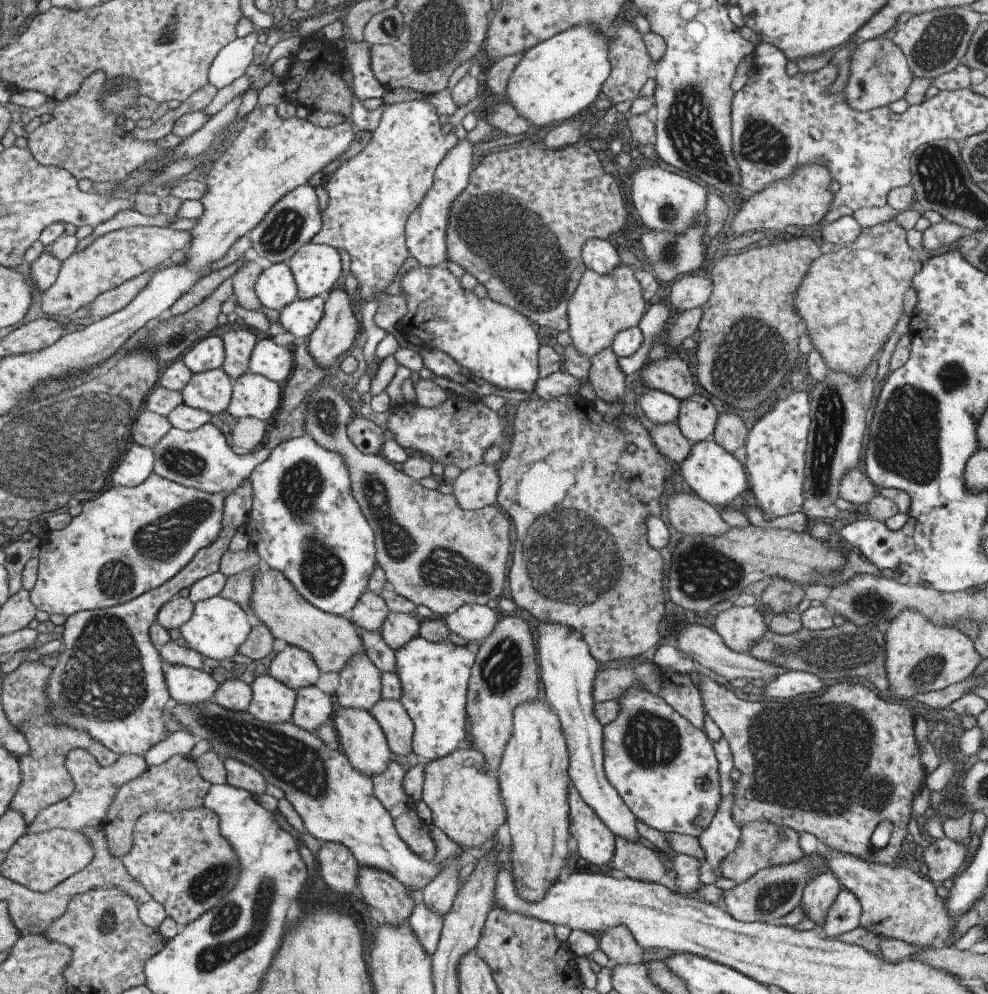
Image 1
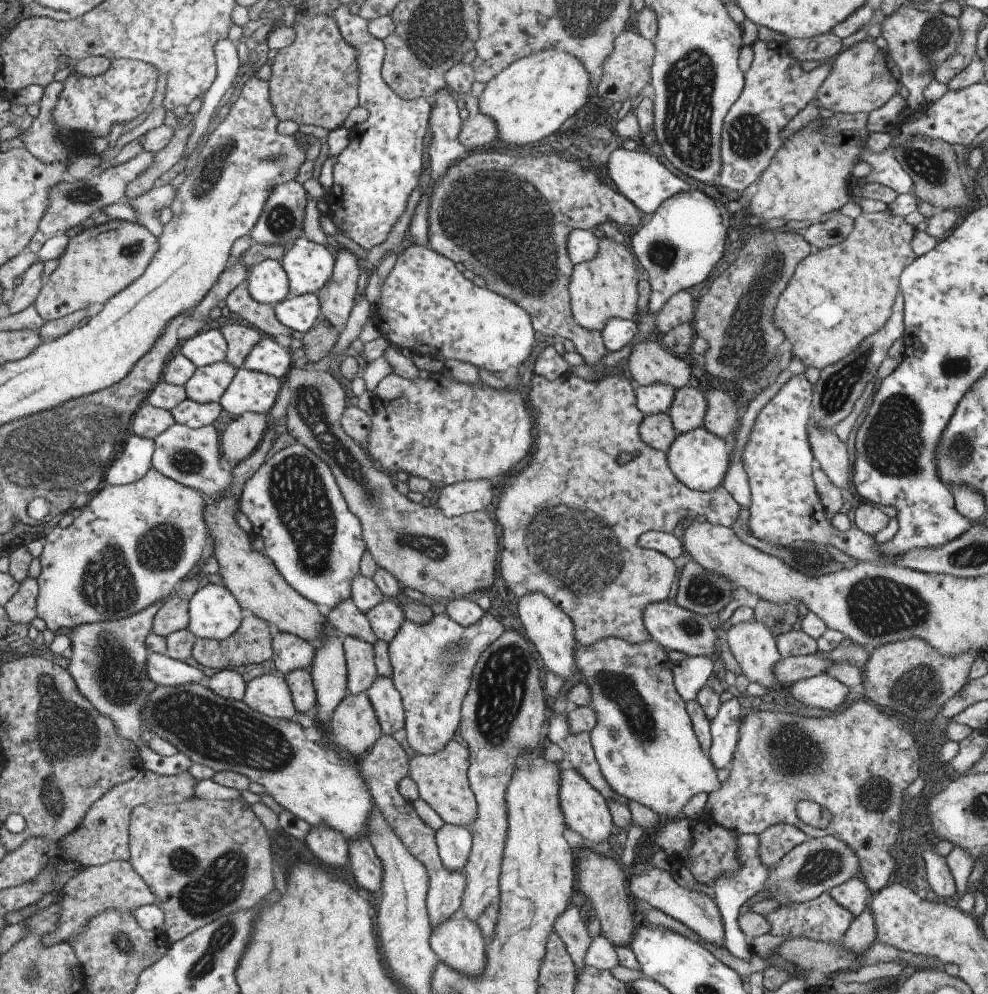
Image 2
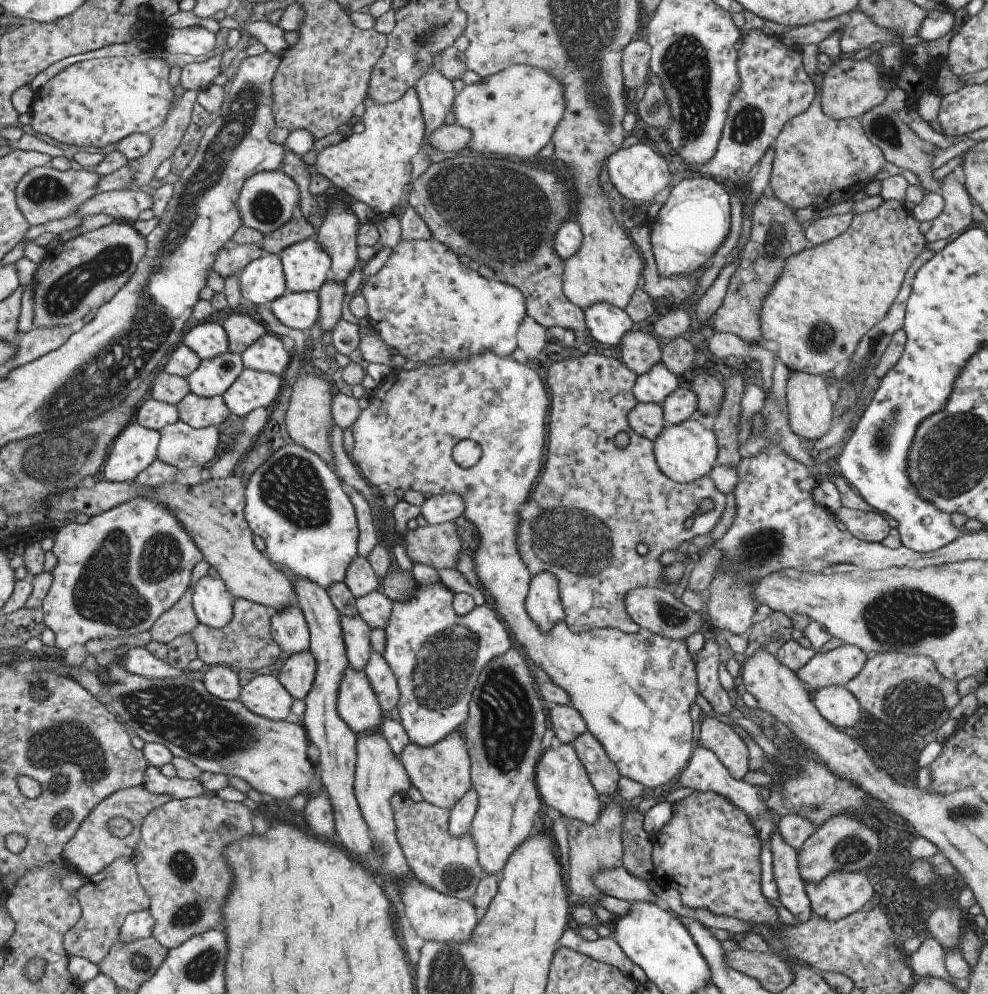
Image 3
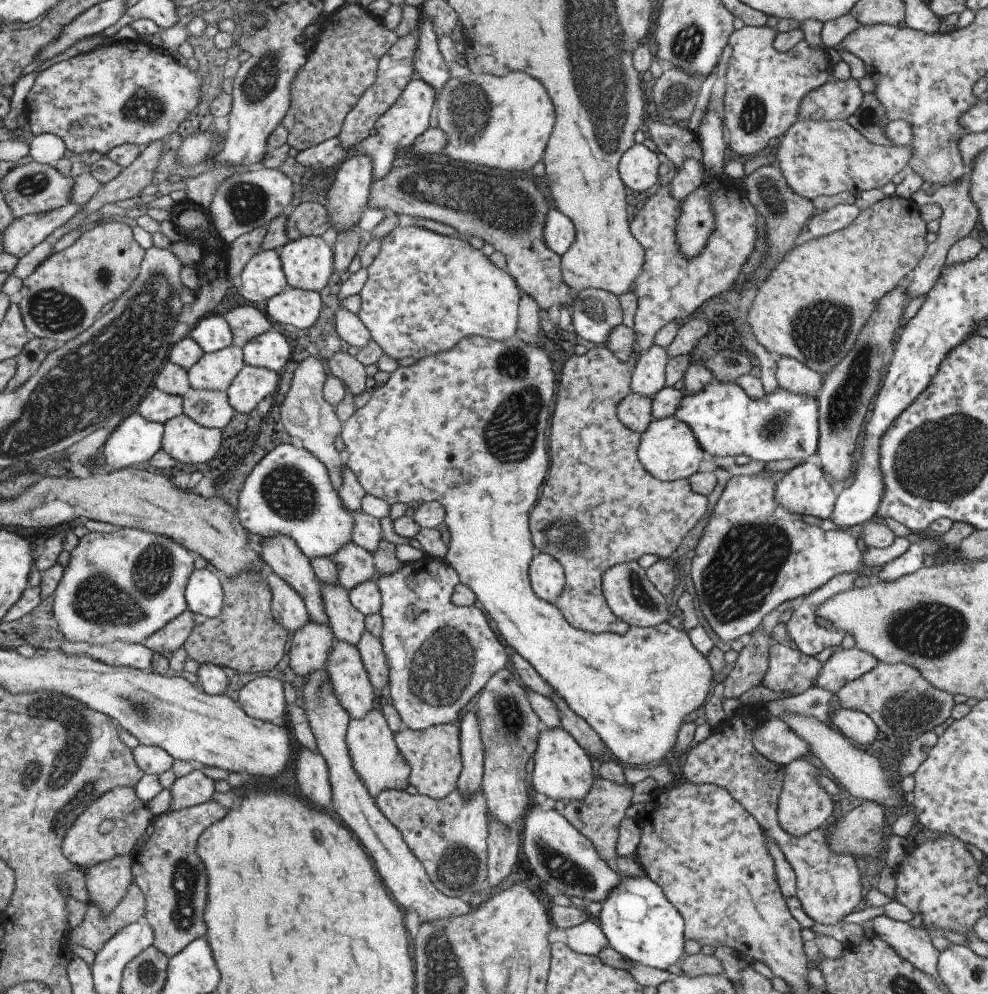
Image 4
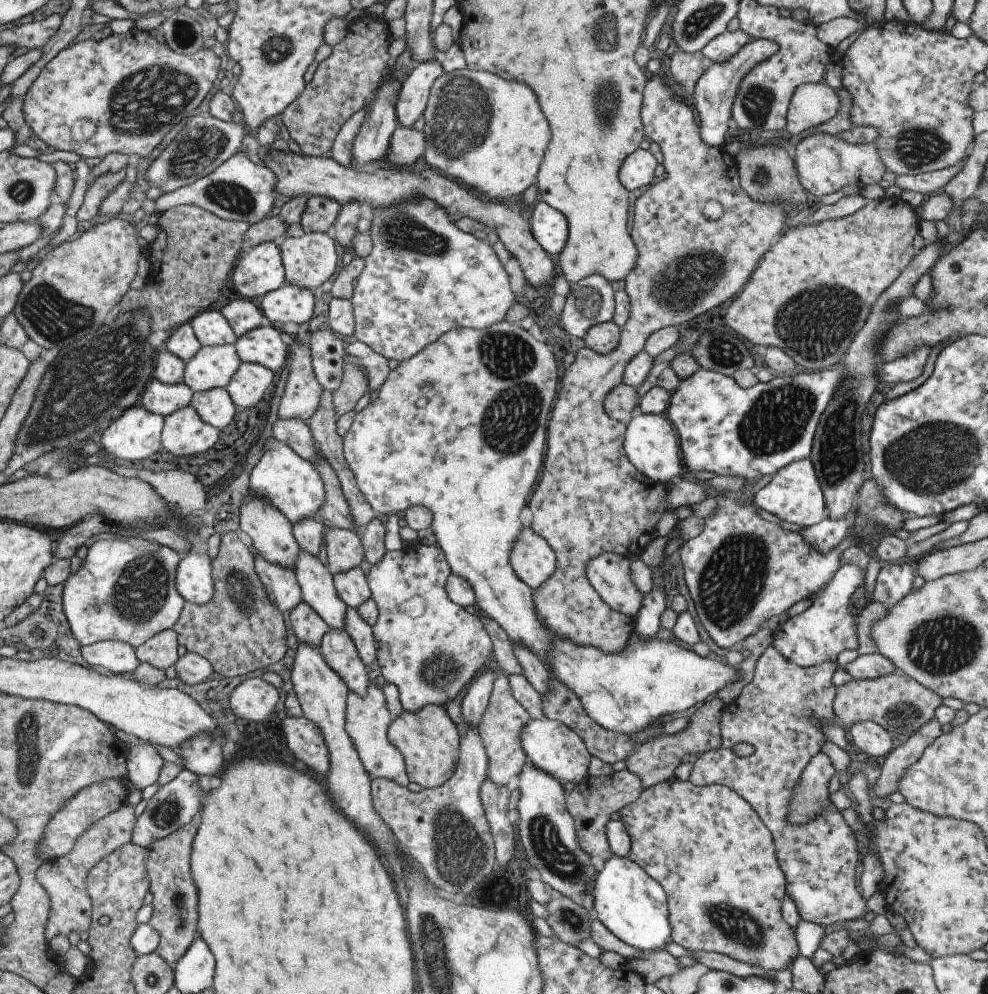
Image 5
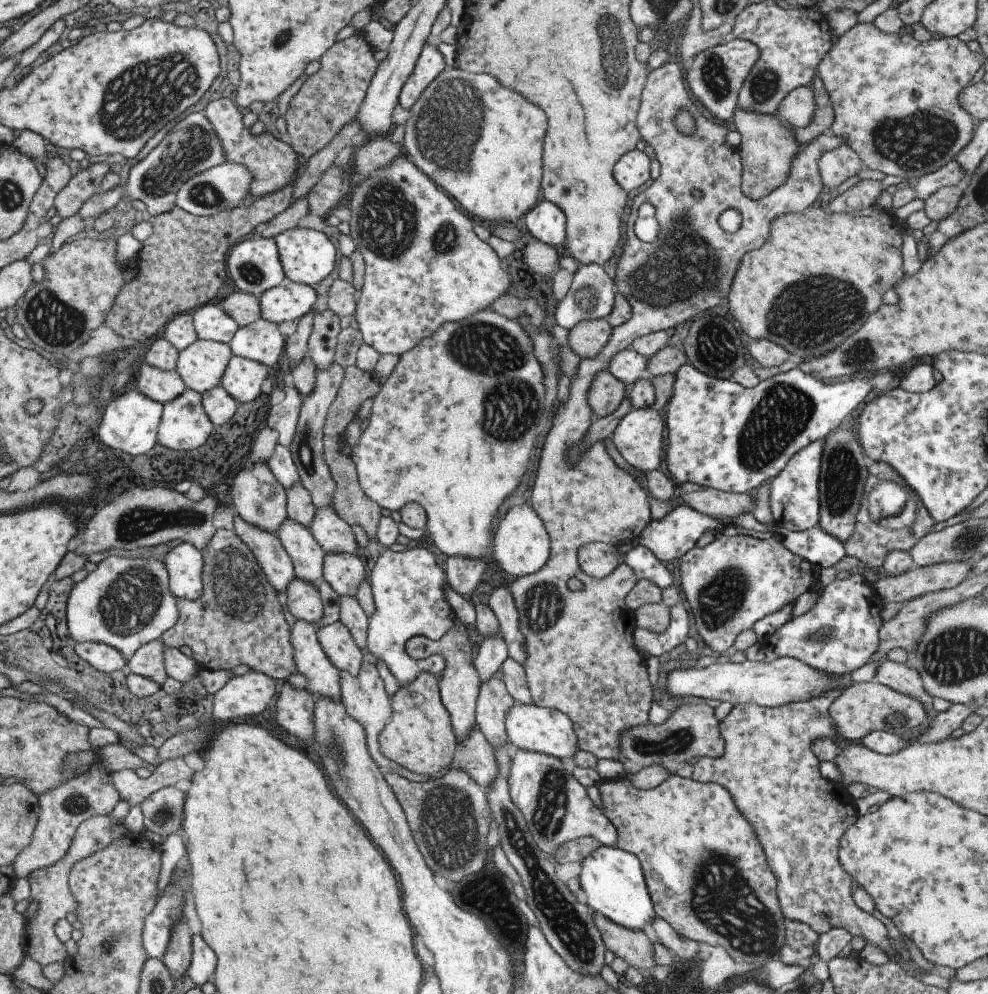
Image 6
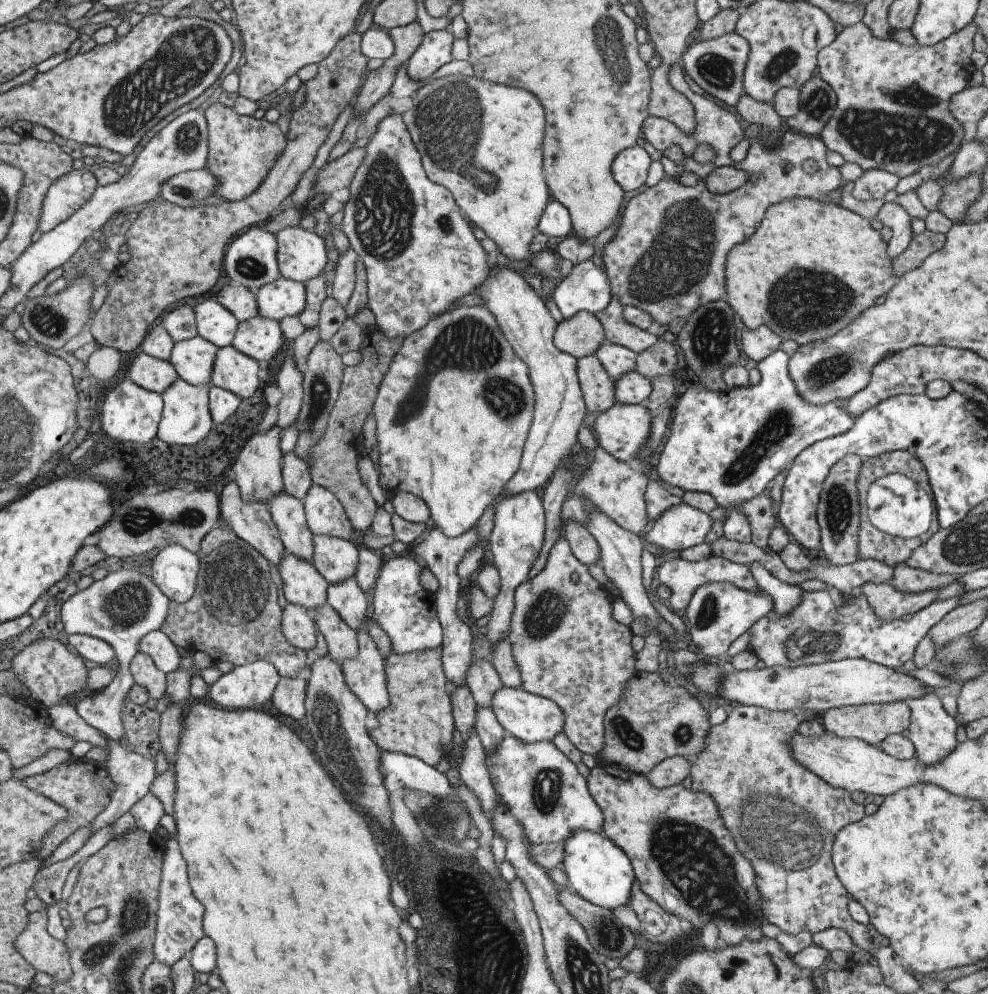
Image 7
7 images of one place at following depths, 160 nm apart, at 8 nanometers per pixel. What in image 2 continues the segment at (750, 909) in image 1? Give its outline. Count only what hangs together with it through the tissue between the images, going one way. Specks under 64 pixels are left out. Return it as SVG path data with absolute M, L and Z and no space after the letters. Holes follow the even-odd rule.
M827 835L821 838L808 838L805 842L791 848L767 872L767 880L761 890L769 892L765 900L777 902L778 910L791 904L803 904L815 899L819 894L857 876L857 856L843 844Z

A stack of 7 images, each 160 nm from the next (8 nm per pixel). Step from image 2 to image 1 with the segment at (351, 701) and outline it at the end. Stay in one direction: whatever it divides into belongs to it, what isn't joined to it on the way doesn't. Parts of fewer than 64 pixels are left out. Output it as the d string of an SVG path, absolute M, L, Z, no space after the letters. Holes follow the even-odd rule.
M337 708L333 714L333 726L336 735L336 747L346 756L349 765L371 780L371 776L381 776L391 764L392 753L389 751L385 736L377 722L367 711L357 708Z

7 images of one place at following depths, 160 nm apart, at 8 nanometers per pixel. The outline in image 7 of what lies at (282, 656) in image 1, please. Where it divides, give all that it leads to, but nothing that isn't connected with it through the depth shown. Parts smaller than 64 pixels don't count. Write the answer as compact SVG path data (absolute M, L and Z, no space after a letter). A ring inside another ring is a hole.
M232 479L219 494L218 504L221 523L224 523L237 538L249 544L253 550L263 556L269 566L278 567L279 562L283 560L283 553L286 551L278 538L277 528L273 524L267 505L259 504L259 502L255 502L255 504L253 502L243 502L237 484Z

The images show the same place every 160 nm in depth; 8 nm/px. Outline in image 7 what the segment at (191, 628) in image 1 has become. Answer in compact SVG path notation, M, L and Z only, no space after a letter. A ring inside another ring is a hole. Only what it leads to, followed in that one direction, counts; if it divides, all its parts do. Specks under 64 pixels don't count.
M169 544L154 555L149 577L153 584L175 603L193 596L199 572L198 557L177 544Z

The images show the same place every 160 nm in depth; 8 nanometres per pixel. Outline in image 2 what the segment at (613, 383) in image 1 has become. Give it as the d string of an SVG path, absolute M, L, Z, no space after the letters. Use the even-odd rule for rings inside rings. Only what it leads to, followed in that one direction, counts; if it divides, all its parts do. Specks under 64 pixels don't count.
M499 150L494 152L479 152L473 151L473 154L469 152L457 162L453 164L447 174L443 178L439 178L429 194L429 212L427 212L427 240L429 240L429 247L435 253L440 256L451 260L451 262L460 262L465 269L473 271L475 276L479 276L485 282L485 287L511 302L515 302L519 308L523 308L524 312L527 312L531 320L532 328L534 332L540 332L541 334L547 335L549 337L561 337L563 339L569 339L573 346L575 347L575 352L577 352L583 359L583 363L590 367L601 367L603 361L603 356L605 356L605 346L603 345L603 340L601 339L600 332L589 332L585 328L579 327L572 320L571 314L569 312L568 305L568 282L570 280L571 272L573 270L573 264L567 256L567 234L573 232L577 229L591 230L598 224L603 224L605 222L610 222L611 225L625 225L633 226L637 228L639 222L644 222L645 217L643 214L627 200L614 188L609 188L605 182L601 183L598 176L595 176L591 171L585 170L579 164L579 157L576 157L574 161L567 161L559 156L559 154L551 154L551 152L545 152L542 156L537 157L523 157L518 156L518 154L503 154Z

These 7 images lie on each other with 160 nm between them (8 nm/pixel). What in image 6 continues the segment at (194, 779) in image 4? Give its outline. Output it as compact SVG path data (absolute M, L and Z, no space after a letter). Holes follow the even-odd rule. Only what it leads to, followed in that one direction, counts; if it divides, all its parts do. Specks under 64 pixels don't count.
M163 787L155 792L147 794L140 802L140 809L143 816L143 826L163 836L176 831L180 832L180 822L182 819L182 804L184 799L184 790L182 787Z

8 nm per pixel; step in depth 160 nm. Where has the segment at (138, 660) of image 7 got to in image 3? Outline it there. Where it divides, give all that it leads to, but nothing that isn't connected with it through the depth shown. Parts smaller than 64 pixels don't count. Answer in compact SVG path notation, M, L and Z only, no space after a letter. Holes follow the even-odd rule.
M190 585L183 596L166 612L155 620L148 631L151 640L167 645L167 642L188 634L198 624L191 602L192 586Z

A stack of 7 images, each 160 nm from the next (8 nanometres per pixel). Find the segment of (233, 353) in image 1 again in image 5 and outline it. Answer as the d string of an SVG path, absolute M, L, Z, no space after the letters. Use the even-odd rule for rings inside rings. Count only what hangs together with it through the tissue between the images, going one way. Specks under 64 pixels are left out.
M246 298L235 299L220 309L223 318L229 323L233 334L240 337L254 328L259 328L265 320L262 312Z

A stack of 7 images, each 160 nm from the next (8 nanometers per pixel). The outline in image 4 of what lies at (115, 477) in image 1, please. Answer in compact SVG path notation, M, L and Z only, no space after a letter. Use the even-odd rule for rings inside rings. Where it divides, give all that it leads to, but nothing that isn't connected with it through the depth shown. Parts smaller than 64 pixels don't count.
M138 413L127 416L115 430L109 434L103 444L103 460L110 467L109 472L121 470L121 468L141 467L146 464L151 456L155 455L161 447L162 425L144 420Z

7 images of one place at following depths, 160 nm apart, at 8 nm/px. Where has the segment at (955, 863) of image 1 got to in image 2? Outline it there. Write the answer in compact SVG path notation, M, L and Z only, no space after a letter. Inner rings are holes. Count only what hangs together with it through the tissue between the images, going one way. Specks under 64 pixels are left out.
M934 848L923 849L921 857L925 862L927 884L935 897L951 898L956 893L956 889L945 857L937 854Z

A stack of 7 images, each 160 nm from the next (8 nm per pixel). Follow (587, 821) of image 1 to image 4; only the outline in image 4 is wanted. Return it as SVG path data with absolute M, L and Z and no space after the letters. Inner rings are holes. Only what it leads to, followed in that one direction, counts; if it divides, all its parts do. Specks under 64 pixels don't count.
M542 727L537 736L537 744L535 752L532 756L533 768L531 768L530 785L535 788L536 792L543 794L554 801L573 802L573 800L583 800L583 796L587 796L587 792L591 790L593 784L593 768L591 768L591 760L589 756L583 752L583 748L563 730L563 728L551 728L551 730Z

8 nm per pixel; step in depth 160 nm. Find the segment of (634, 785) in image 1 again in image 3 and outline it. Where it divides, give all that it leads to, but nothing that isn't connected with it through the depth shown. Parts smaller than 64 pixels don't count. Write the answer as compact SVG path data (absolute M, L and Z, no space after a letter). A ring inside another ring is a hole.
M483 352L479 356L453 359L453 362L443 364L409 364L392 370L369 393L369 406L361 410L359 418L351 424L353 450L348 458L364 481L381 495L415 490L425 499L449 492L463 496L465 508L462 516L473 524L474 536L478 536L478 542L474 540L474 544L479 547L472 552L475 576L495 602L492 608L507 624L515 642L555 686L565 690L570 706L581 714L587 732L601 744L619 776L641 784L648 793L660 787L672 790L692 756L693 722L689 716L689 704L695 701L698 692L695 666L685 643L667 640L643 628L635 634L625 634L615 628L591 628L575 634L563 621L553 624L549 632L541 632L523 610L523 598L531 576L515 548L513 536L519 524L515 504L525 502L541 468L545 410L549 405L545 393L545 385L531 364L519 364L511 356ZM463 438L473 438L473 442L481 446L479 462L469 468L459 468L452 458L455 444Z

